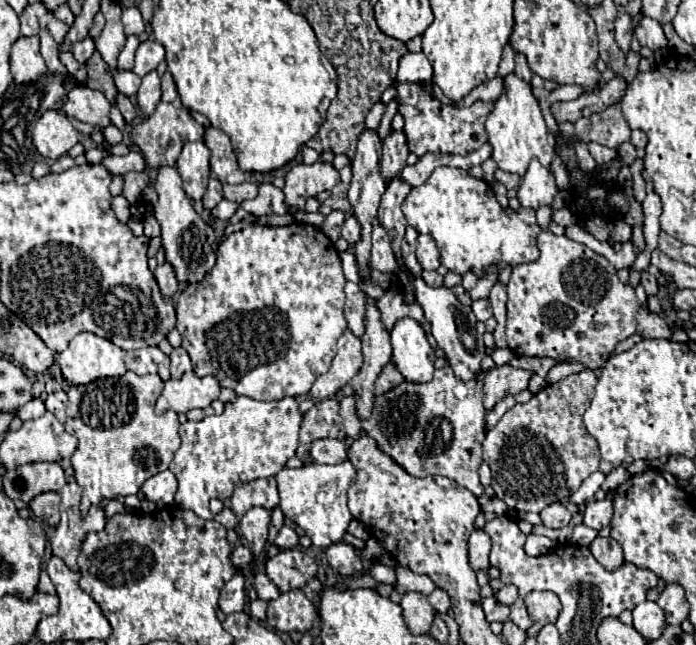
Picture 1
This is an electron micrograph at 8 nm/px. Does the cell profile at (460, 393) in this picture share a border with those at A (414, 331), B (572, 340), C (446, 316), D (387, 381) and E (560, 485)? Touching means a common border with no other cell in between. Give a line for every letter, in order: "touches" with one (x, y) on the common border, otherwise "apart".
A: touches (421, 382)
B: apart
C: touches (458, 377)
D: touches (388, 391)
E: touches (481, 447)

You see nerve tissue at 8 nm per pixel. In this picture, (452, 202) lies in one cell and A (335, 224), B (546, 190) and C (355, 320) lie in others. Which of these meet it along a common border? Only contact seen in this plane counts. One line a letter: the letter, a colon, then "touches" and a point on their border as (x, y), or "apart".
A: apart
B: touches (529, 206)
C: apart

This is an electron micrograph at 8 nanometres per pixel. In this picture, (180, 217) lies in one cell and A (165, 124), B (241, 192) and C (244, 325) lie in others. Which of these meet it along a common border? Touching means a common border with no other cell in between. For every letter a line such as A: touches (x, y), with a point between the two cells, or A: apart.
A: touches (166, 166)
B: apart
C: touches (209, 269)

